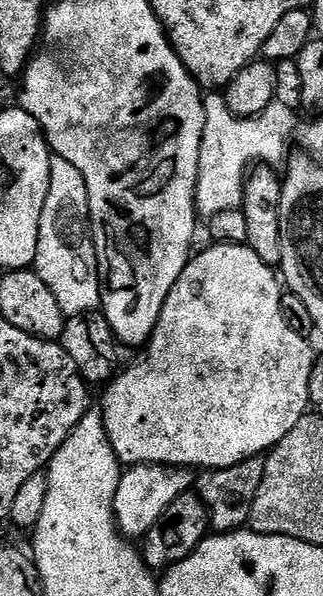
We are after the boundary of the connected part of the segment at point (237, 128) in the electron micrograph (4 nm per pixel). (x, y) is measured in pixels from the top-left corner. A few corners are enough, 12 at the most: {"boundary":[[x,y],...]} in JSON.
{"boundary":[[204,95],[195,211],[242,208],[252,166],[284,163],[296,113]]}

